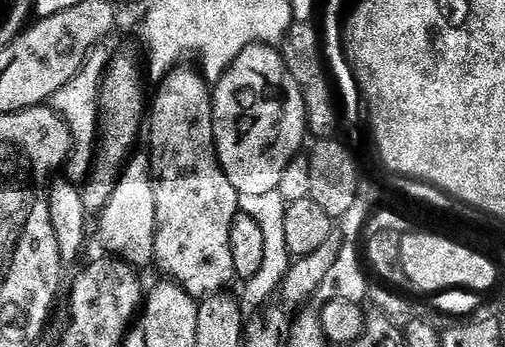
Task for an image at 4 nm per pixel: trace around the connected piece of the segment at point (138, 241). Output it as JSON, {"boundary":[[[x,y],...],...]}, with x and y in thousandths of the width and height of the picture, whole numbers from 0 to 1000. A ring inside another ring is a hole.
{"boundary":[[[267,450],[251,473],[240,519],[210,599],[198,617],[202,643],[194,654],[194,683],[212,732],[251,752],[255,764],[283,769],[305,752],[305,634],[309,597],[297,524],[297,467],[287,450]]]}

